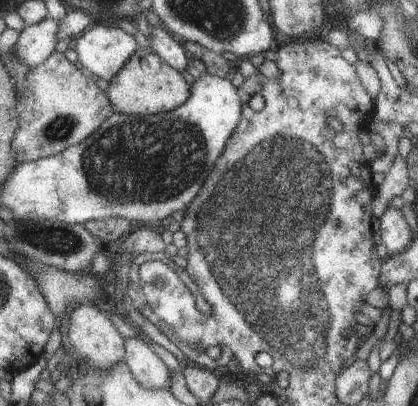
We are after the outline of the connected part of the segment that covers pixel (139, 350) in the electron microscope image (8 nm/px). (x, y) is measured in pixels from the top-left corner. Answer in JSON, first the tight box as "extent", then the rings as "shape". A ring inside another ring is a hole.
{"extent":[124,334,171,388],"shape":[[[139,334],[124,339],[125,364],[129,366],[131,374],[135,376],[135,380],[139,380],[141,386],[145,388],[168,388],[171,384],[171,378],[169,378],[171,371],[143,339],[143,337],[139,338]]]}

